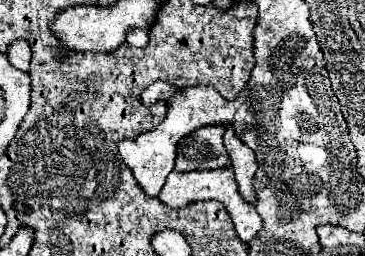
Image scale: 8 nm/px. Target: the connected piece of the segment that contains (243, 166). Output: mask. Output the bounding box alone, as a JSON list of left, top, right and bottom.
[225,127,257,205]

